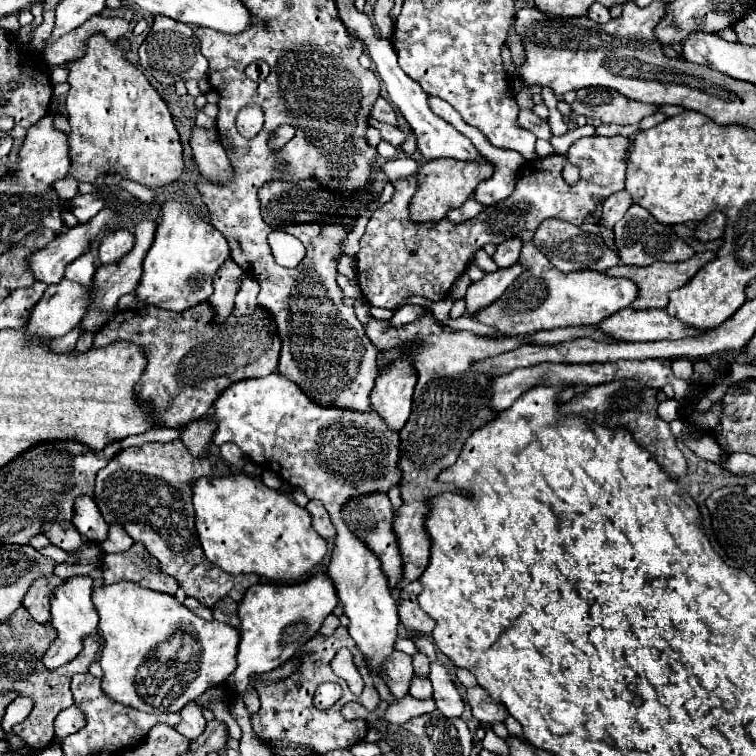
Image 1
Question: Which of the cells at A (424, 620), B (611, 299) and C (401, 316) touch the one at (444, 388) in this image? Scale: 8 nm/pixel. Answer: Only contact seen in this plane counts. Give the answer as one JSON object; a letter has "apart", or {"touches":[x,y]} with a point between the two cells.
{"A":{"touches":[409,583]},"B":{"touches":[512,335]},"C":{"touches":[407,323]}}

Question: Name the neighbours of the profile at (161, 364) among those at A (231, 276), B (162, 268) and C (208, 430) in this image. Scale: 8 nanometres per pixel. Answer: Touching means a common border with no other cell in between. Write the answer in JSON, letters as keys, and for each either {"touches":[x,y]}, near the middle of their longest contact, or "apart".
{"A":{"touches":[215,315]},"B":{"touches":[172,310]},"C":{"touches":[194,420]}}

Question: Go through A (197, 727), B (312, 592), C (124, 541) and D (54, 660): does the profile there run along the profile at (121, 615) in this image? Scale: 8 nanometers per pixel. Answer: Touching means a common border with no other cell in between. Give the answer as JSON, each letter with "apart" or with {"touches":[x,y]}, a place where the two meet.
{"A":{"touches":[185,705]},"B":{"touches":[235,655]},"C":"apart","D":{"touches":[95,608]}}

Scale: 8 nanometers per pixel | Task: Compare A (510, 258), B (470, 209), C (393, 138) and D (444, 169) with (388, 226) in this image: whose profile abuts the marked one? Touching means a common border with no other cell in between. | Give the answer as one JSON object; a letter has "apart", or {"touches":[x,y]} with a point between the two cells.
{"A":{"touches":[505,239]},"B":{"touches":[464,221]},"C":"apart","D":{"touches":[409,205]}}

